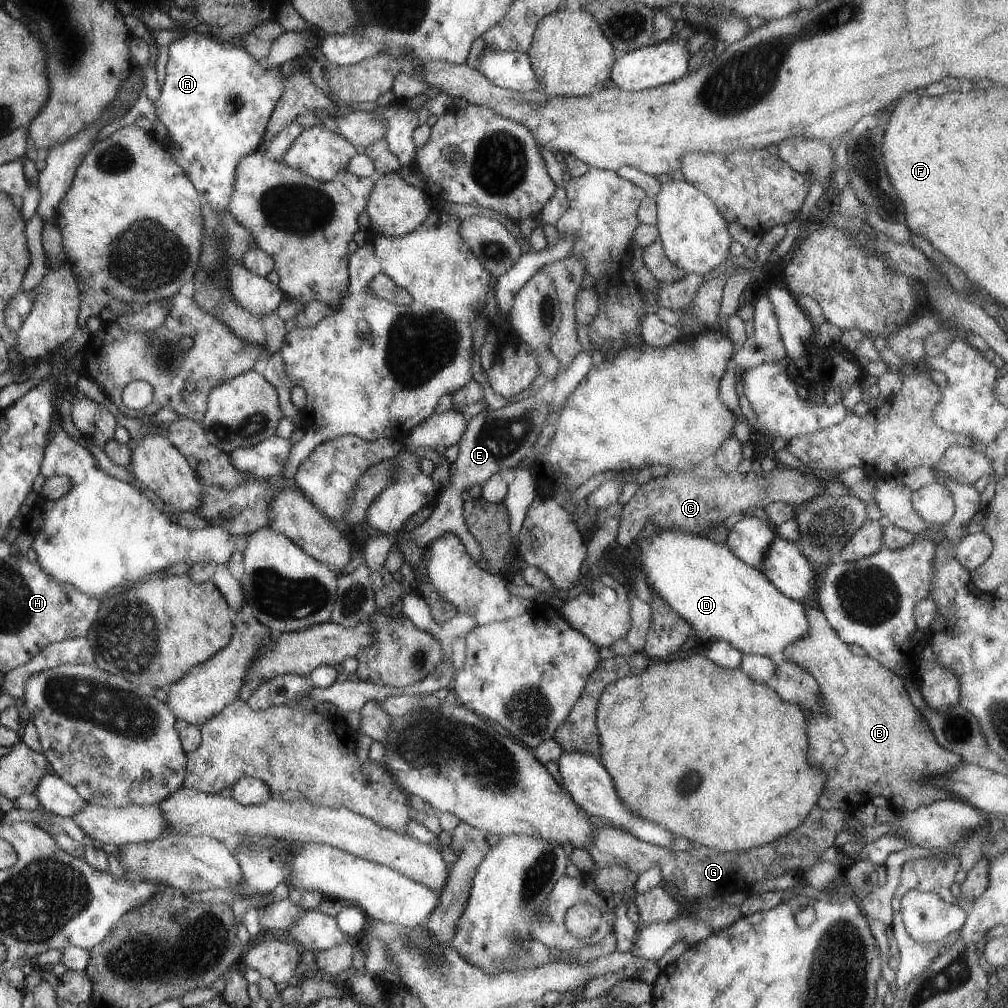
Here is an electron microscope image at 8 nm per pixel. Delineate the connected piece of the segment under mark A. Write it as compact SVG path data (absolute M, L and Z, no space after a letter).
M195 30L181 33L181 38L172 38L167 55L163 84L159 96L152 101L155 116L165 127L164 145L171 148L170 157L194 186L202 204L209 204L215 214L223 214L228 210L235 166L243 156L257 150L271 111L281 96L284 80L279 76L278 66L265 68L263 60L255 60L245 47L217 42Z

